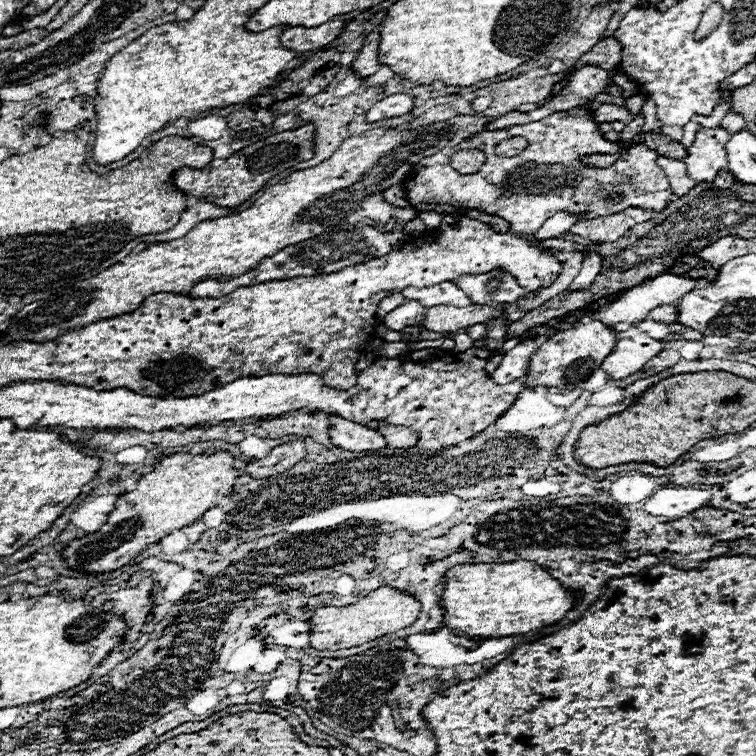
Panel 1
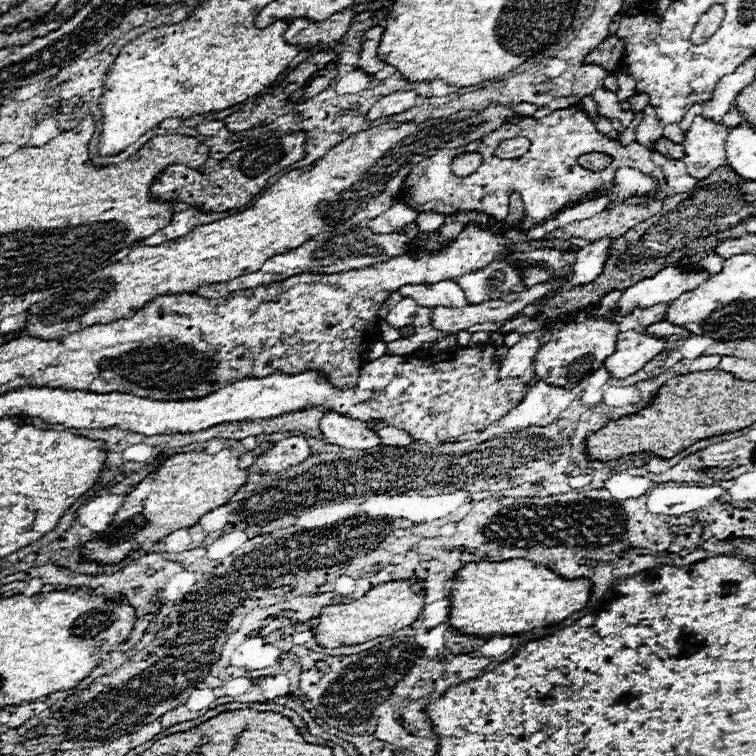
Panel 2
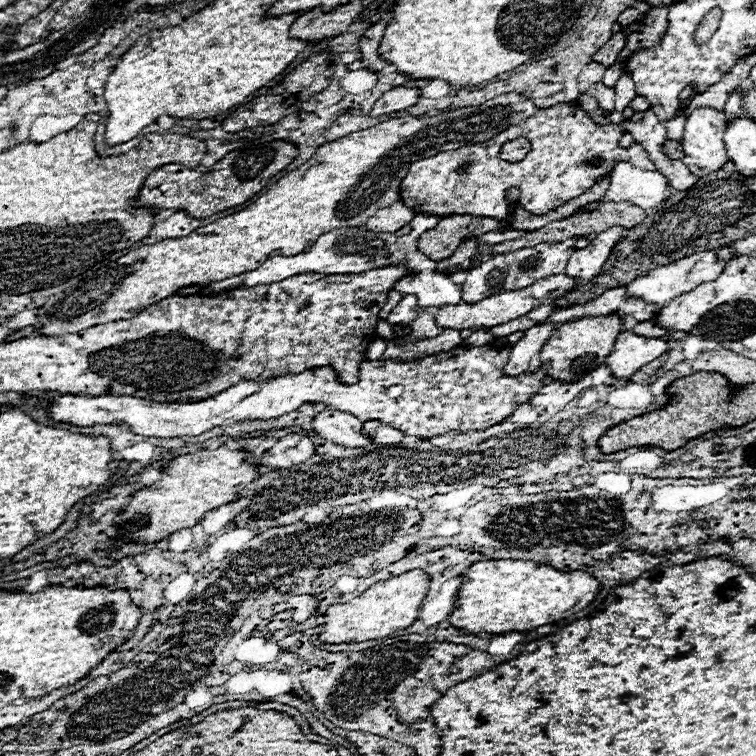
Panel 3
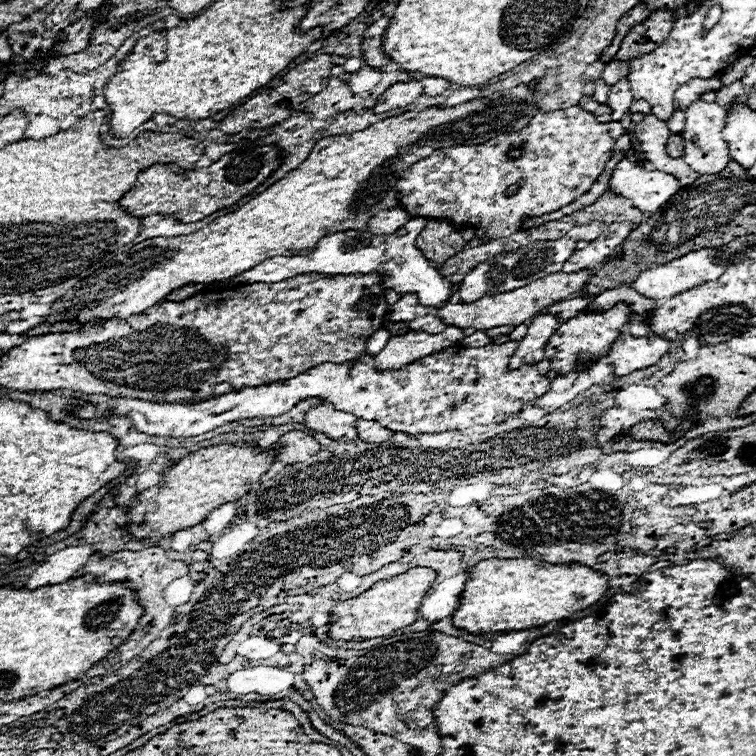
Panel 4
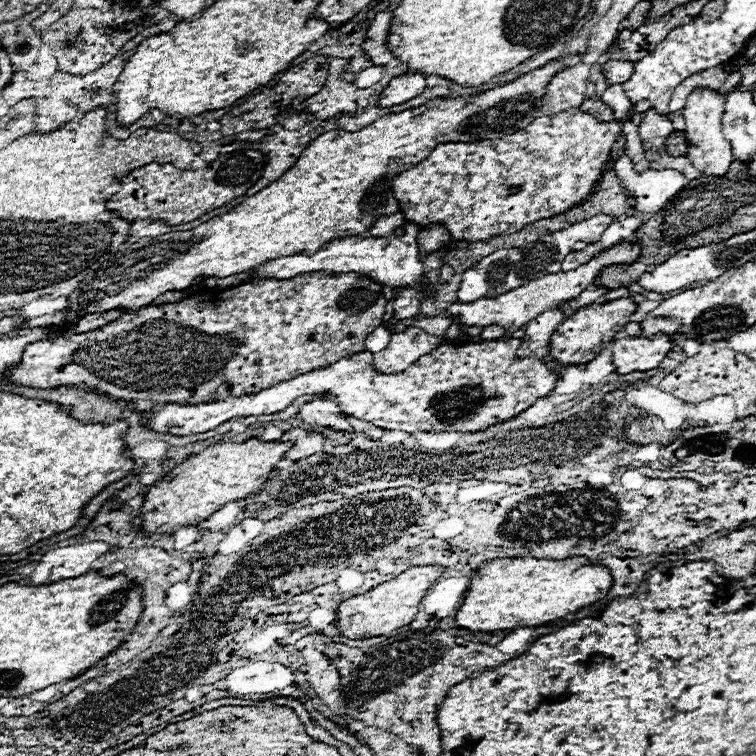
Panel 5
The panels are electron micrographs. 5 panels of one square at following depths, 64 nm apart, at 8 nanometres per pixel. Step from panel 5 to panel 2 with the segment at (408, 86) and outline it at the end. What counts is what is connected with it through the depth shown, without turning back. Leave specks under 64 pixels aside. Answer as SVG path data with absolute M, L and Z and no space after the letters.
M392 92L388 96L382 96L372 108L370 112L366 114L366 118L372 122L372 120L378 120L382 116L392 116L392 114L400 114L400 112L406 112L410 108L416 106L416 92Z

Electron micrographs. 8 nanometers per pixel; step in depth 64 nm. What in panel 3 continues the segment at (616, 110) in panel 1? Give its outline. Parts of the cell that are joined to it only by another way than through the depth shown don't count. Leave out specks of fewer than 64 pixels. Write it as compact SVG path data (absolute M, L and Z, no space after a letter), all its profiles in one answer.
M596 84L596 102L604 112L612 114L614 112L614 90L606 88L604 84Z

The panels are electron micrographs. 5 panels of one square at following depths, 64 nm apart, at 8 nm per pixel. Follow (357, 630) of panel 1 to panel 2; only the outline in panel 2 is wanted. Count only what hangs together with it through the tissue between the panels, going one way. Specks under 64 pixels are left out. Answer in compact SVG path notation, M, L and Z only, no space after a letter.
M386 582L374 586L366 596L350 604L336 604L322 608L318 616L318 624L314 626L316 644L324 648L354 646L374 640L378 636L390 636L396 630L410 626L414 620L418 620L424 606L424 592L414 588L416 582Z

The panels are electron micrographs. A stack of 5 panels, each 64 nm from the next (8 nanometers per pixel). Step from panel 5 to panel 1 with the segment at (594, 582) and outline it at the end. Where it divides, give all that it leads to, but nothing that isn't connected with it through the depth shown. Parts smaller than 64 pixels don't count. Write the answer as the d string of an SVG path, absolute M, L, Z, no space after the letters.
M516 560L506 564L462 564L444 574L444 626L468 638L504 638L540 630L572 610L574 596L542 566Z

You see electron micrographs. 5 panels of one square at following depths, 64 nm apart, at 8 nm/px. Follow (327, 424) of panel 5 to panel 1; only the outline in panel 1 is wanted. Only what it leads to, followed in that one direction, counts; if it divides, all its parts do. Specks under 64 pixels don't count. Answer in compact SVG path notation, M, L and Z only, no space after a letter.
M330 416L328 420L330 420L330 438L336 448L348 452L366 452L366 450L380 450L388 446L384 436L372 428L336 416Z

